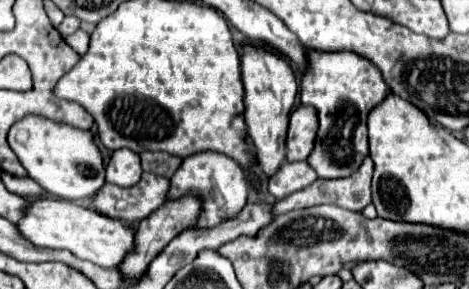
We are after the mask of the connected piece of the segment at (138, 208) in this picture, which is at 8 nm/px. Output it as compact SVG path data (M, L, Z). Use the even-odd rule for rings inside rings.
M144 172L142 180L130 188L104 184L94 198L94 208L104 216L124 220L132 226L134 222L150 216L162 202L166 202L168 186L168 178Z

